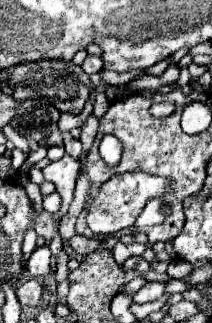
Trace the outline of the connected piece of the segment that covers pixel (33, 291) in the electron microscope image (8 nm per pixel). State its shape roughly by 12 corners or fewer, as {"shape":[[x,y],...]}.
{"shape":[[24,281],[18,289],[22,305],[36,305],[44,287],[40,281]]}

